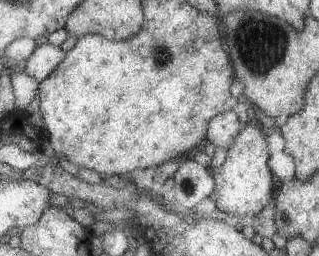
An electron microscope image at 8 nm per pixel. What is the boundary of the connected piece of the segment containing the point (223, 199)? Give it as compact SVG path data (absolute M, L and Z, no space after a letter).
M257 123L245 126L231 148L226 152L224 163L211 168L216 187L211 196L217 209L223 213L256 217L275 198L277 180L269 168L269 144Z

